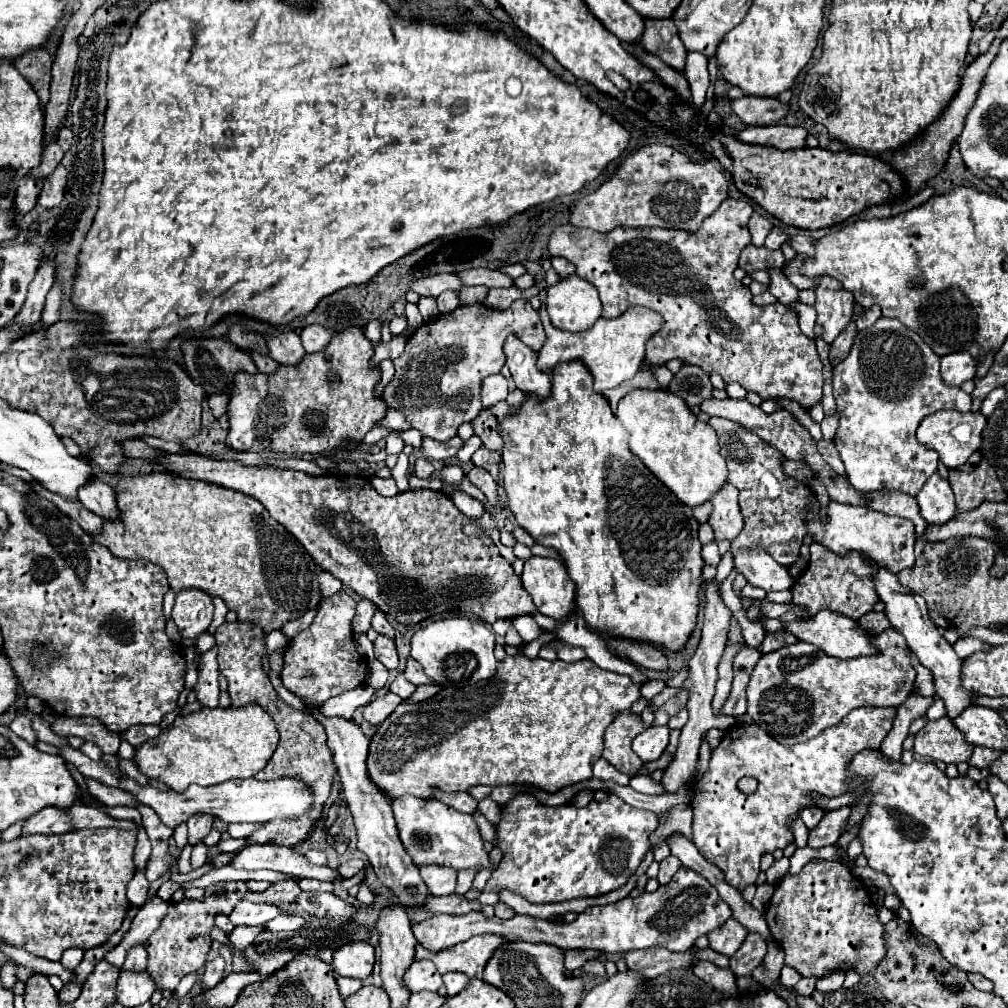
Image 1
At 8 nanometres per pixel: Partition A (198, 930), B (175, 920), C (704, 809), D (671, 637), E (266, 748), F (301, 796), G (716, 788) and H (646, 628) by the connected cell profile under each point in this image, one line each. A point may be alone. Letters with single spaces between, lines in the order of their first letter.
A B
C G
D H
E
F

